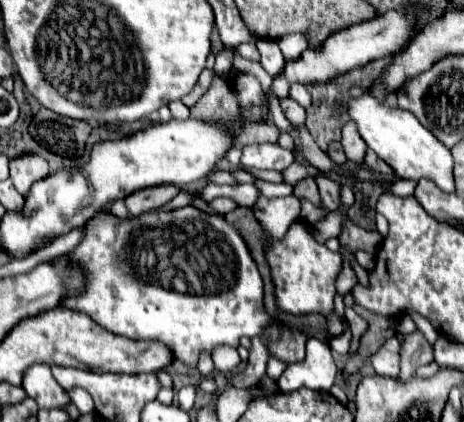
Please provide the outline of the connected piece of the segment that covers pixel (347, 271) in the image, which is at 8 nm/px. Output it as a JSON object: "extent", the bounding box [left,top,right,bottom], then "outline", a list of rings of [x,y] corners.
{"extent":[336,262,358,296],"outline":[[[344,262],[344,268],[342,268],[342,272],[340,272],[338,280],[336,280],[336,292],[342,294],[342,296],[346,296],[346,294],[354,288],[354,284],[358,284],[356,274],[354,274],[354,270],[350,268],[350,264]]]}

